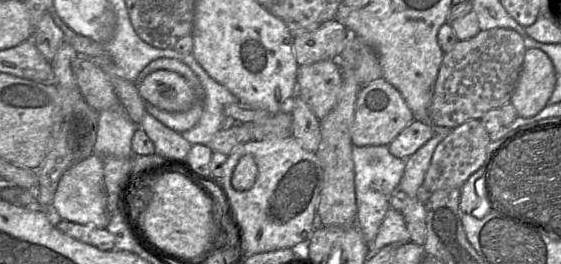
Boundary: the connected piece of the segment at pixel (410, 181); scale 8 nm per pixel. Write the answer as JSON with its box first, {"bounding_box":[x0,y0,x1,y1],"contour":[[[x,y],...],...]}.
{"bounding_box":[398,127,451,197],"contour":[[[437,127],[432,138],[405,160],[403,176],[398,190],[410,197],[416,197],[423,183],[436,146],[451,132],[448,127]]]}

